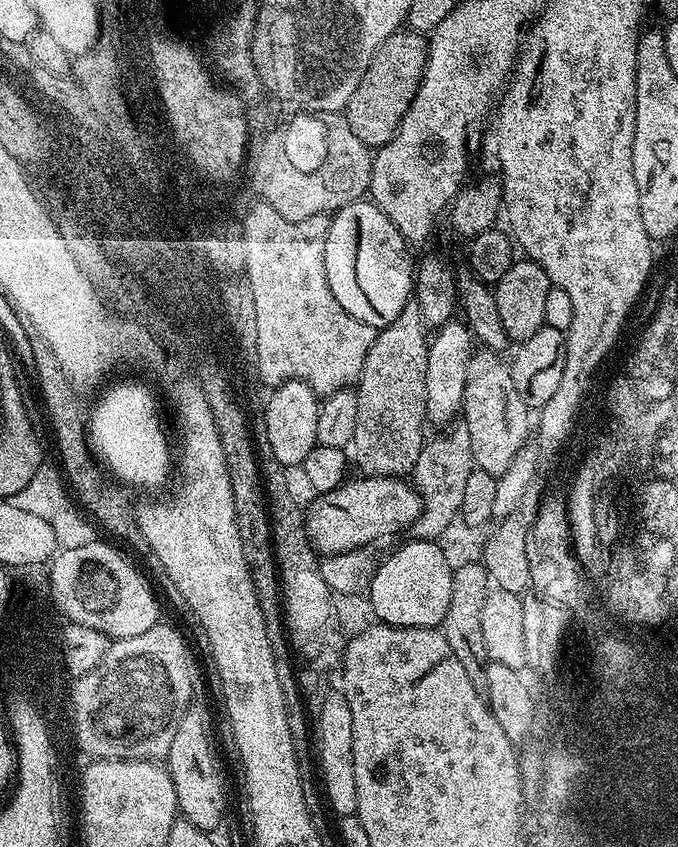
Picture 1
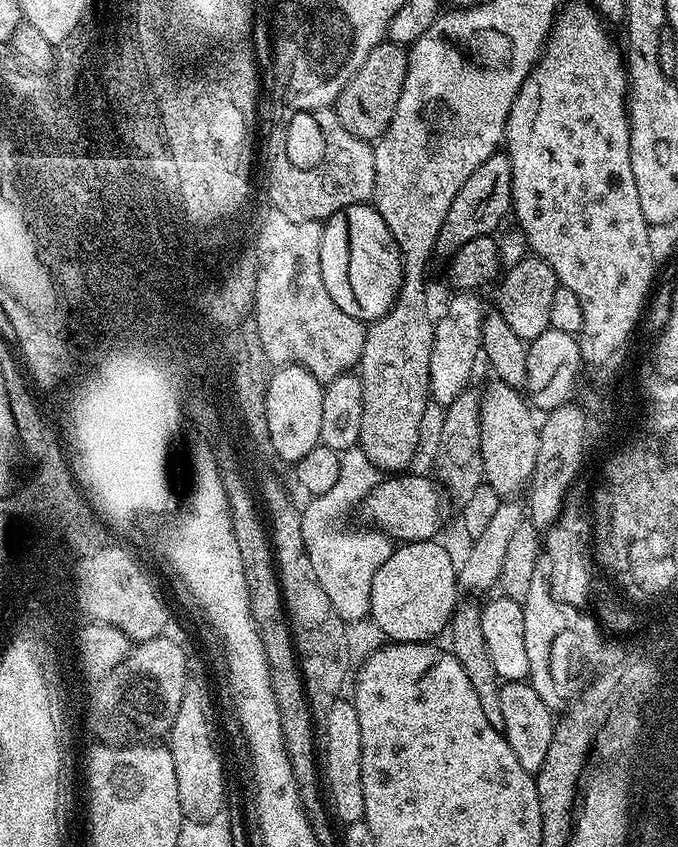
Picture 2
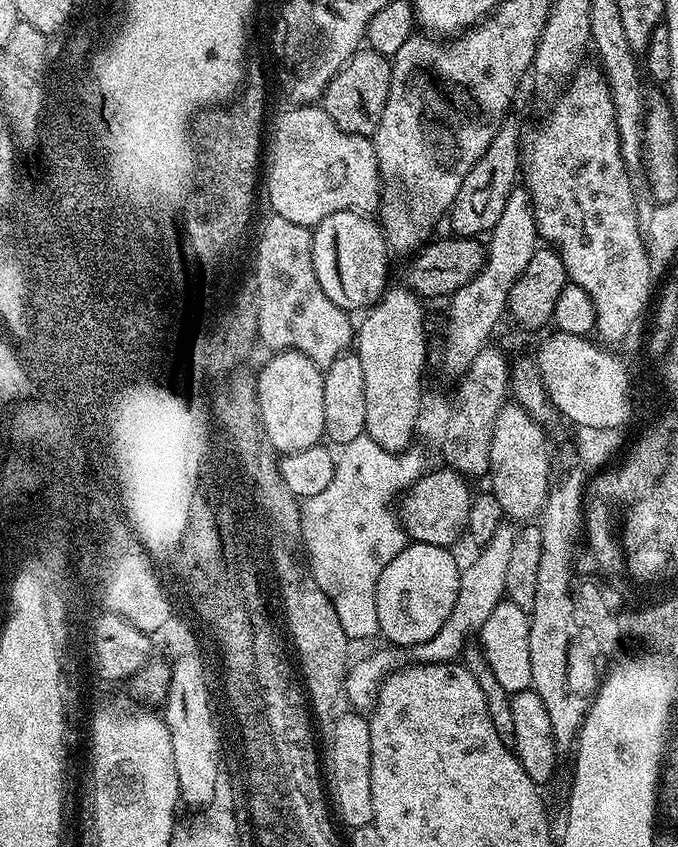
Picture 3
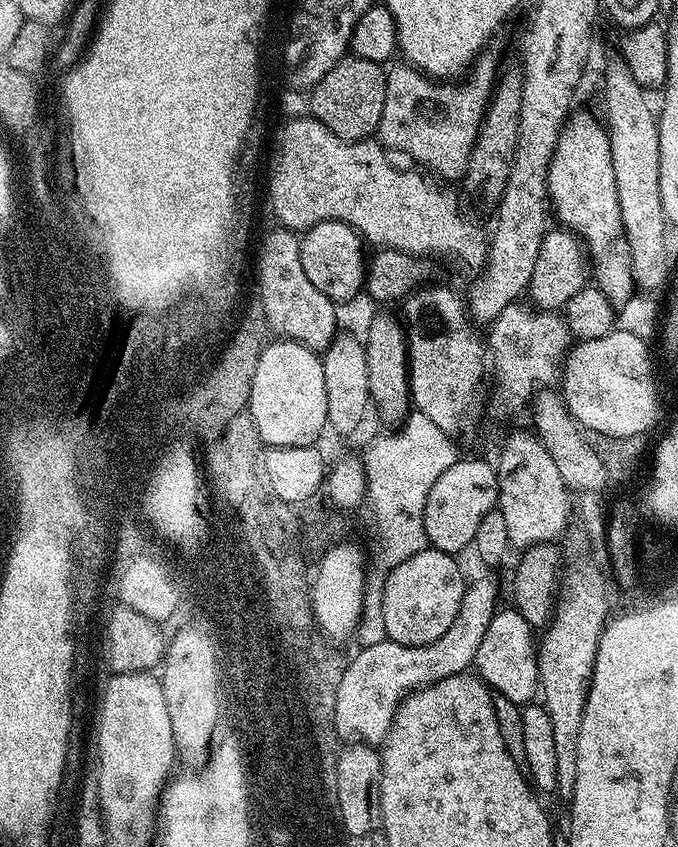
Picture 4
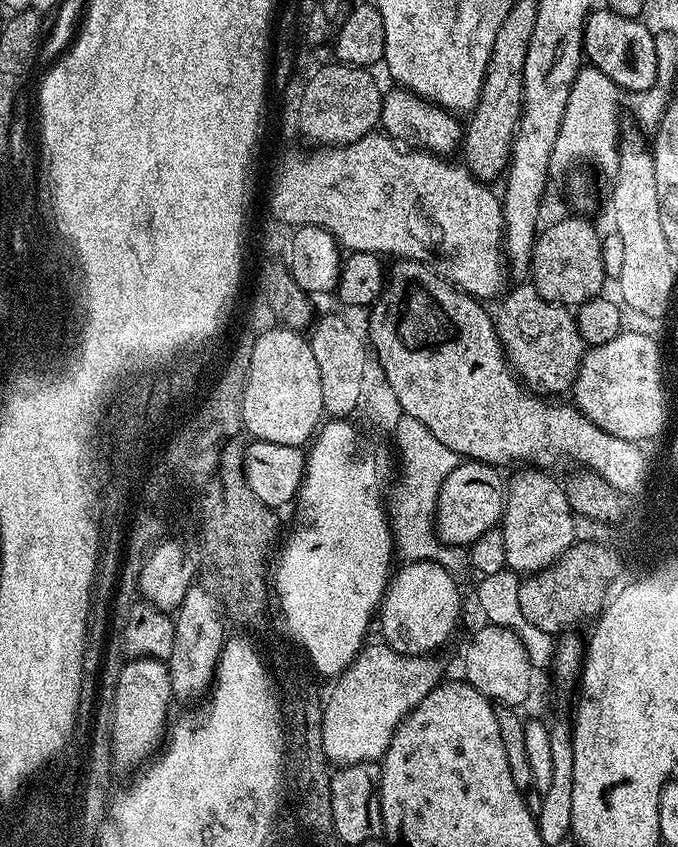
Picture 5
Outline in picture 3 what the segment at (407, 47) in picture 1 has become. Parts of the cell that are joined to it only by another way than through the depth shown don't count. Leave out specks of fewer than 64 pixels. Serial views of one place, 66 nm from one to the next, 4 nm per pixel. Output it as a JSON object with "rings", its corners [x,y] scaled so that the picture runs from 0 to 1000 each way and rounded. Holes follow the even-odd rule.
{"rings":[[[544,54],[532,55],[531,60],[516,68],[513,77],[481,102],[475,115],[478,132],[487,135],[490,143],[518,161],[547,162],[558,149],[563,130],[569,130],[577,91],[577,70]]]}

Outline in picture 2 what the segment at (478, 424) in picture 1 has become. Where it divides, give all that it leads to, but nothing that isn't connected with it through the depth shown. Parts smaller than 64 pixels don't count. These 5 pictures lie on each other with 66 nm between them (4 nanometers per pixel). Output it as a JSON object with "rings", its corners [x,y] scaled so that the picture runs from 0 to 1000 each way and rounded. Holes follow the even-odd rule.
{"rings":[[[733,447],[724,452],[708,468],[711,550],[717,570],[737,587],[749,588],[783,568],[788,545],[794,545],[796,508],[780,473],[763,459]]]}

